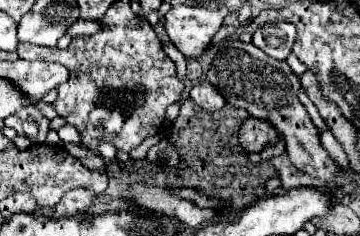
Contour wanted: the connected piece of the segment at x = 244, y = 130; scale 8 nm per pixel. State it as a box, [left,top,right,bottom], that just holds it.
[239,116,279,152]

